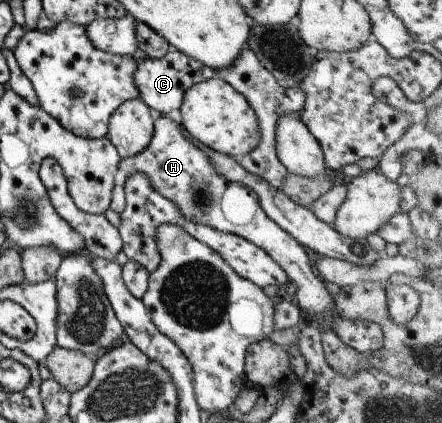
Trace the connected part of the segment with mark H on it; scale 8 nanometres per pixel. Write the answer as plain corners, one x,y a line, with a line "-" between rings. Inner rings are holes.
155,115
154,135
149,146
139,155
121,159
120,168
116,170
114,176
110,204
111,210
117,214
121,214
126,207
124,185
128,176
133,173
149,179
156,191
177,204
186,219
212,226
221,232
239,235
268,252
295,287
294,303
311,318
328,323
347,348
356,355
367,357
383,348
382,328
367,319
344,319
334,311
334,296
325,286
324,279
314,273
314,256
265,214
253,189
243,183
232,183
217,174
209,157
184,138
176,116

